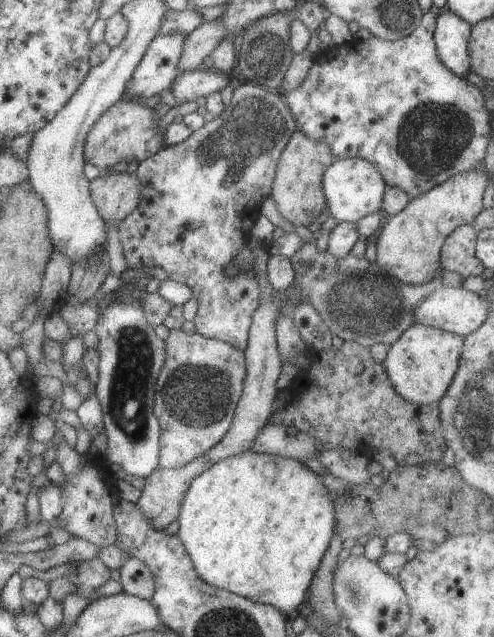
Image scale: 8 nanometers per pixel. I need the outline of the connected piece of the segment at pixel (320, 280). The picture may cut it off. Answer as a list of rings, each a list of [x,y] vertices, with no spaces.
[[[304,243],[290,260],[295,281],[280,292],[299,295],[293,301],[282,303],[277,310],[277,322],[283,316],[293,316],[298,305],[310,303],[332,334],[345,342],[356,341],[367,349],[378,343],[390,346],[396,342],[409,326],[416,323],[414,311],[423,299],[442,286],[462,287],[465,280],[460,273],[442,268],[424,284],[406,284],[384,271],[377,261],[370,262],[364,256],[355,257],[350,253],[338,258],[328,250],[318,250],[316,243]]]

